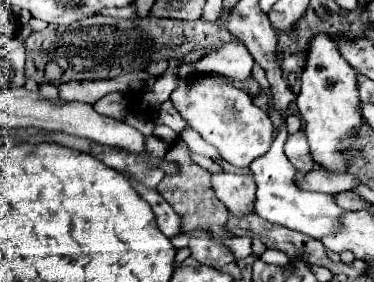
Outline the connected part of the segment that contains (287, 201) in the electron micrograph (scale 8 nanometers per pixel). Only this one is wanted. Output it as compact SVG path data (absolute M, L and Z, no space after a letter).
M281 121L279 133L269 149L267 155L255 159L251 163L251 171L255 175L255 183L257 183L257 201L255 201L255 213L259 217L263 217L269 223L279 223L283 227L301 231L313 239L323 239L327 235L335 235L339 231L339 219L345 213L337 201L335 195L329 193L311 193L311 191L303 191L293 183L293 175L295 169L293 165L287 161L285 153L283 153L283 143L287 139L287 123Z

